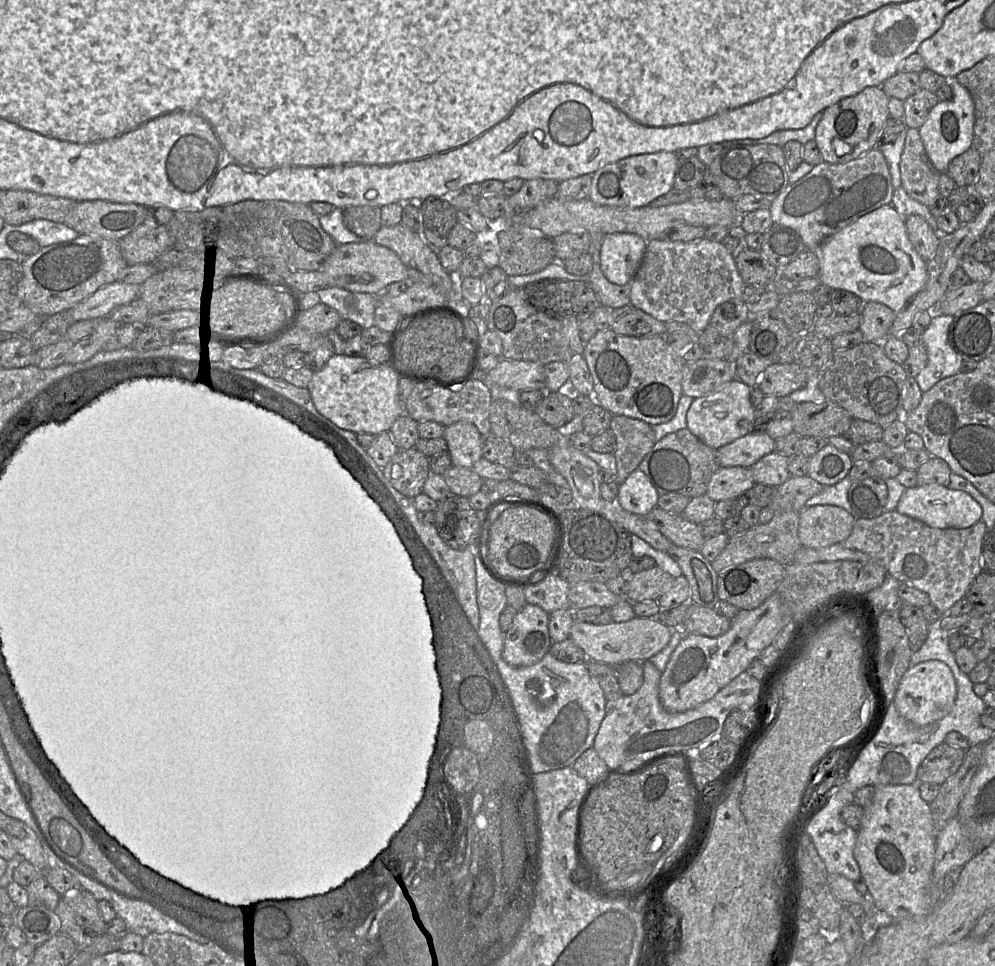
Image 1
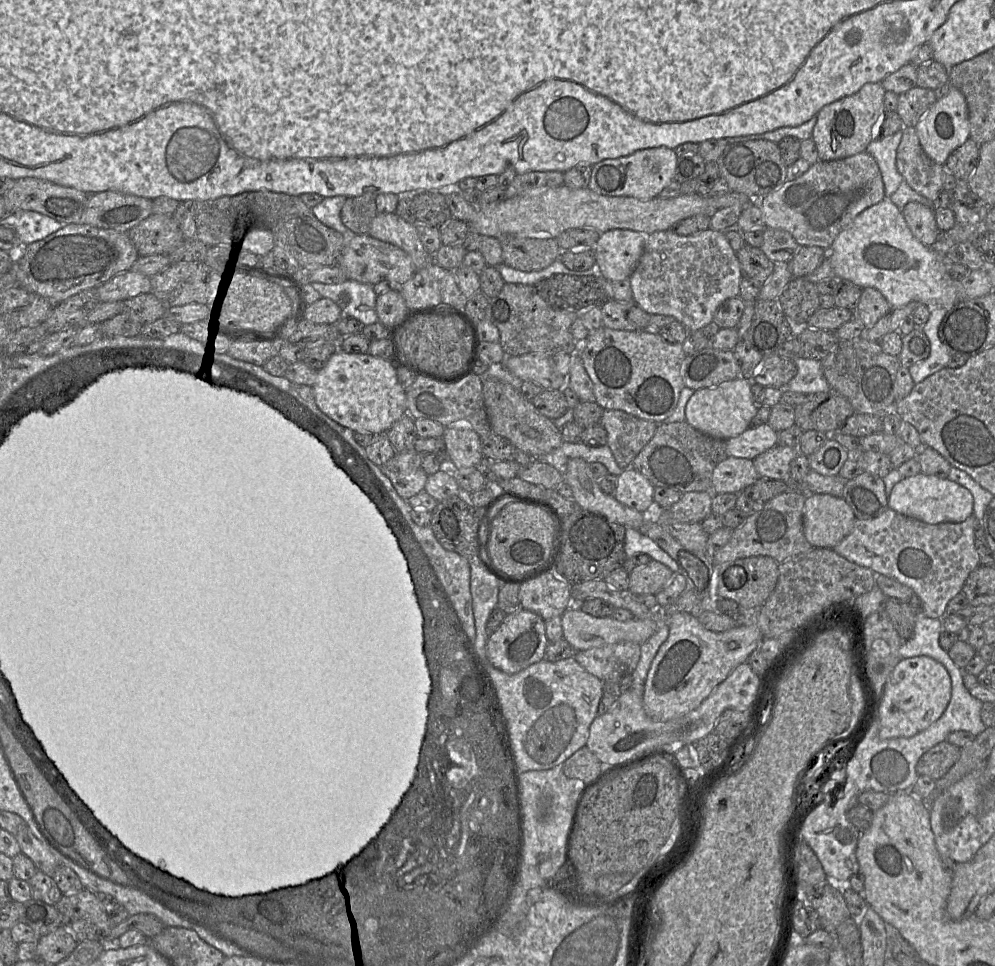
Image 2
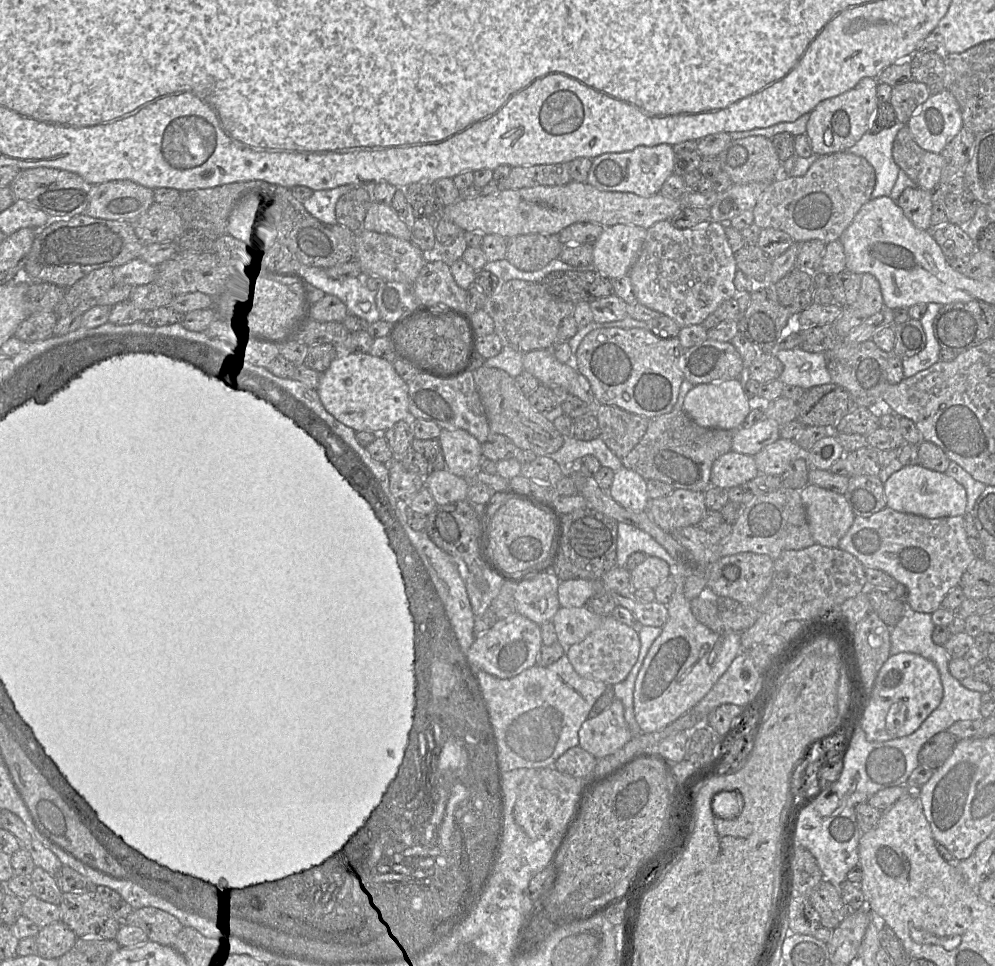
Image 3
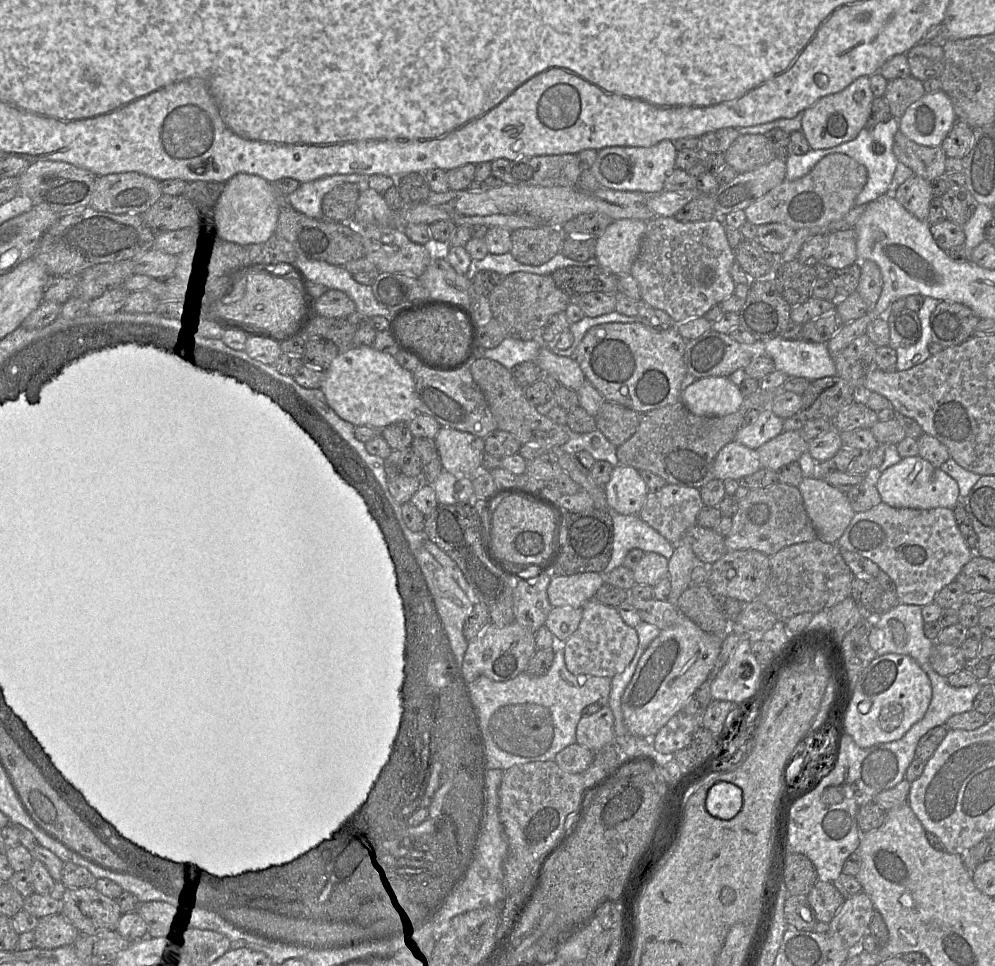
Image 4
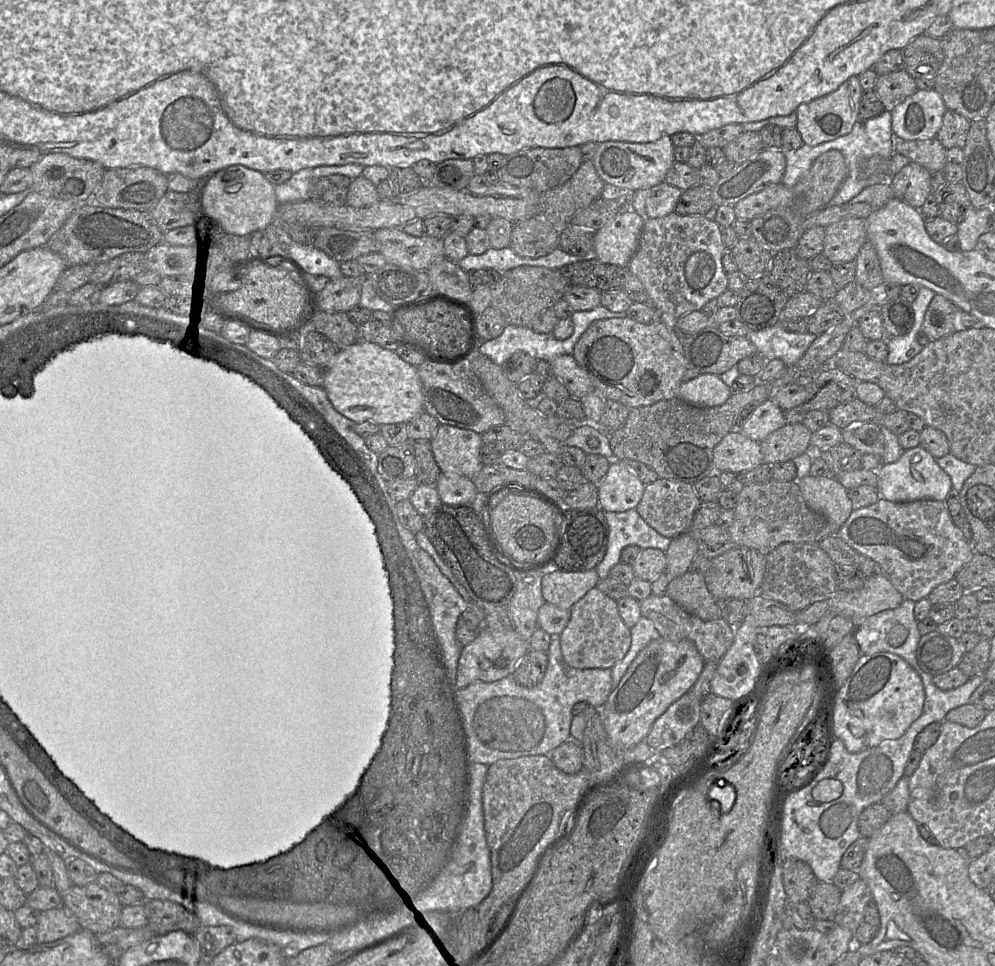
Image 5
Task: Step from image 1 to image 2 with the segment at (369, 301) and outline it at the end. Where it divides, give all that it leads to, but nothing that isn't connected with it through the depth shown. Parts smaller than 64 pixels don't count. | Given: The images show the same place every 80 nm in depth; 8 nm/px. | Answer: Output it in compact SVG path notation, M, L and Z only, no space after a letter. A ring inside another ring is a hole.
M346 279L335 284L312 283L321 295L334 301L343 316L353 317L365 326L378 321L376 312L377 294L373 285Z

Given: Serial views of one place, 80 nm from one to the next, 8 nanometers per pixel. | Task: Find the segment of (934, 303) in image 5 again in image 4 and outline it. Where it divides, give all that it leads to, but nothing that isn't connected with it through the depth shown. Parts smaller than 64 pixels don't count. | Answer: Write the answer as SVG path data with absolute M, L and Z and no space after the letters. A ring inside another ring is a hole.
M940 301L930 317L932 341L943 348L960 345L975 334L979 321L969 307Z

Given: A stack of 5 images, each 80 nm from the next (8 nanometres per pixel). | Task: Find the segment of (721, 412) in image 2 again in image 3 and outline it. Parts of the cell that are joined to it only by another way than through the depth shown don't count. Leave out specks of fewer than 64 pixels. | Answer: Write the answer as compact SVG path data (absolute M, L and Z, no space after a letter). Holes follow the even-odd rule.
M728 379L695 385L686 395L683 411L697 424L708 428L739 429L755 402L750 400L740 379Z

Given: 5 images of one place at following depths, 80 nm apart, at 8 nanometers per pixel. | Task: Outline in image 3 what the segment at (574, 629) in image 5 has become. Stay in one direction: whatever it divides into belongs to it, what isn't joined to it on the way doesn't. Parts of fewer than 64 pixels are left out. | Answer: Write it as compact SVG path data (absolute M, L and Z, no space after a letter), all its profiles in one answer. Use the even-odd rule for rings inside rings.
M607 615L602 616L601 624L584 640L567 647L566 655L579 675L598 679L613 686L627 677L638 659L640 647L636 626L628 626L612 615Z

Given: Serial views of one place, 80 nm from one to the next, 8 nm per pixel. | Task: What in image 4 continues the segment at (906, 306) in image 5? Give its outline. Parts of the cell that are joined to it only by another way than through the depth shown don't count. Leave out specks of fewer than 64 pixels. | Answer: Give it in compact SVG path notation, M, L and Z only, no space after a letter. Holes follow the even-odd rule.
M907 307L898 311L890 310L885 315L890 329L889 346L896 350L918 342L921 337L921 322L918 314Z

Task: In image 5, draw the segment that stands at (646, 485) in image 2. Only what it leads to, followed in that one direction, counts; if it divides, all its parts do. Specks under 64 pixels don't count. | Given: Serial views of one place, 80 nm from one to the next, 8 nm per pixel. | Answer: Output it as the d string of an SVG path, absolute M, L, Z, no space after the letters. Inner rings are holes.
M612 461L604 479L598 484L599 507L604 512L636 509L645 484L624 462Z

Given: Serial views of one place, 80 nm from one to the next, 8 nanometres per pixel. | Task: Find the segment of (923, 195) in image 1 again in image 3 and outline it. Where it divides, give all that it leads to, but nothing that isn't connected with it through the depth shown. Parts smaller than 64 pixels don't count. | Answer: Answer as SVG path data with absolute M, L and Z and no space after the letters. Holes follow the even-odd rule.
M906 125L898 131L892 153L896 164L918 187L931 191L940 182L946 160L941 153L922 149Z

